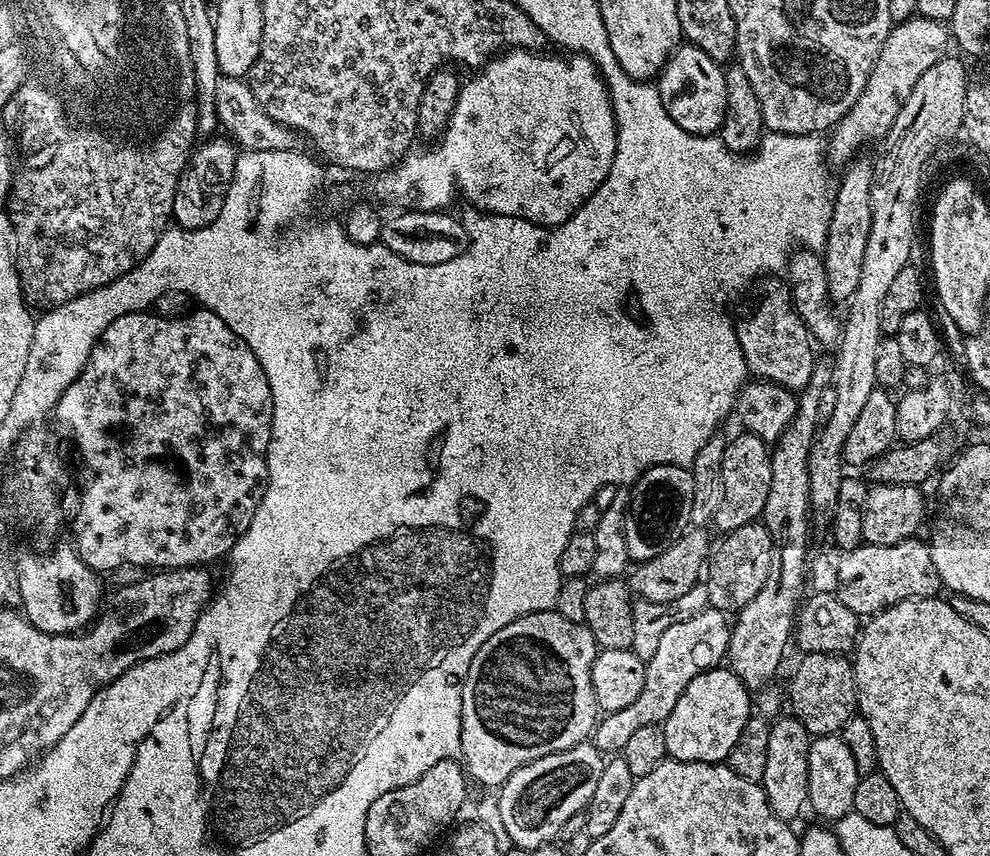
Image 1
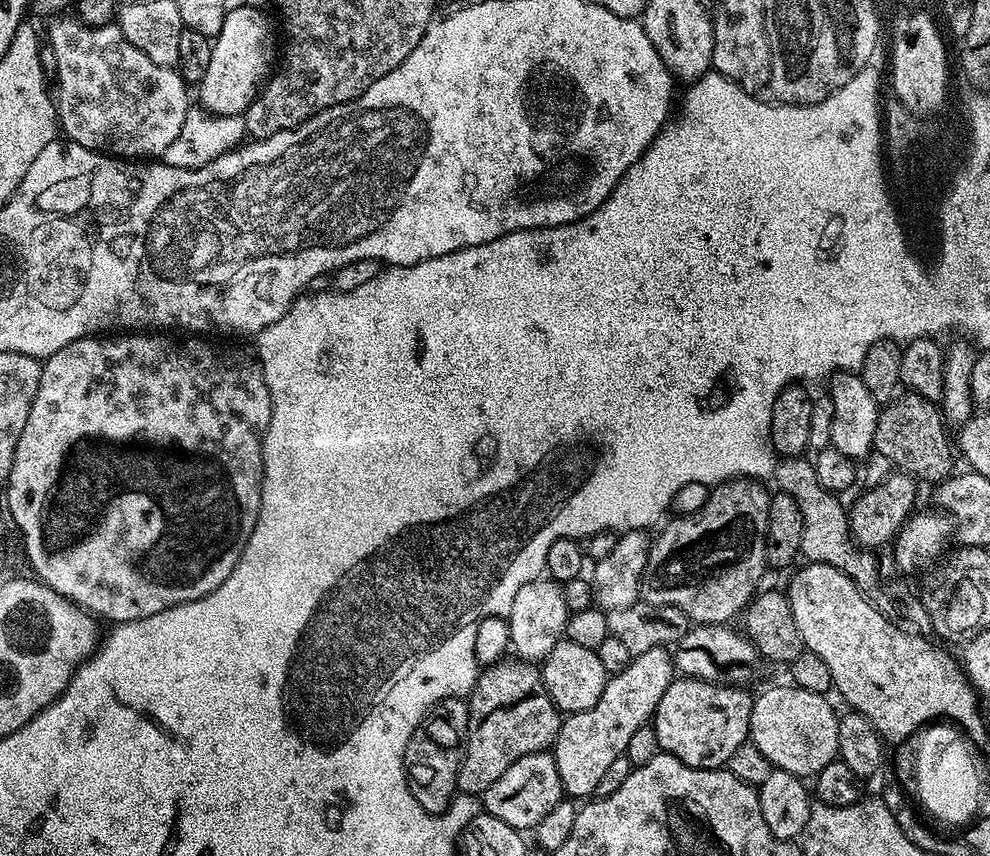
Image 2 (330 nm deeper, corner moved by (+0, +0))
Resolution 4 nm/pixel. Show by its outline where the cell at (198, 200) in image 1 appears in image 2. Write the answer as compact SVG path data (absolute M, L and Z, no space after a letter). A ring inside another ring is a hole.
M243 2L236 8L229 7L222 22L221 32L212 40L210 66L206 69L206 78L198 85L199 103L214 115L239 116L248 111L262 85L269 79L272 64L272 24L268 16L260 8L251 8L248 2Z

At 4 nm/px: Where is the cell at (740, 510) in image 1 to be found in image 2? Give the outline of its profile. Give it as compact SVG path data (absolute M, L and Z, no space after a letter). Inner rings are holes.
M737 478L726 480L722 484L715 485L708 493L706 506L698 510L693 516L676 516L660 532L660 537L651 541L648 557L646 558L646 570L640 579L640 600L646 604L661 604L662 606L674 606L680 608L687 614L693 625L701 624L723 624L727 625L732 619L739 617L748 606L748 601L757 593L759 579L762 578L768 558L768 501L770 499L769 489L764 489L761 481L751 478Z

